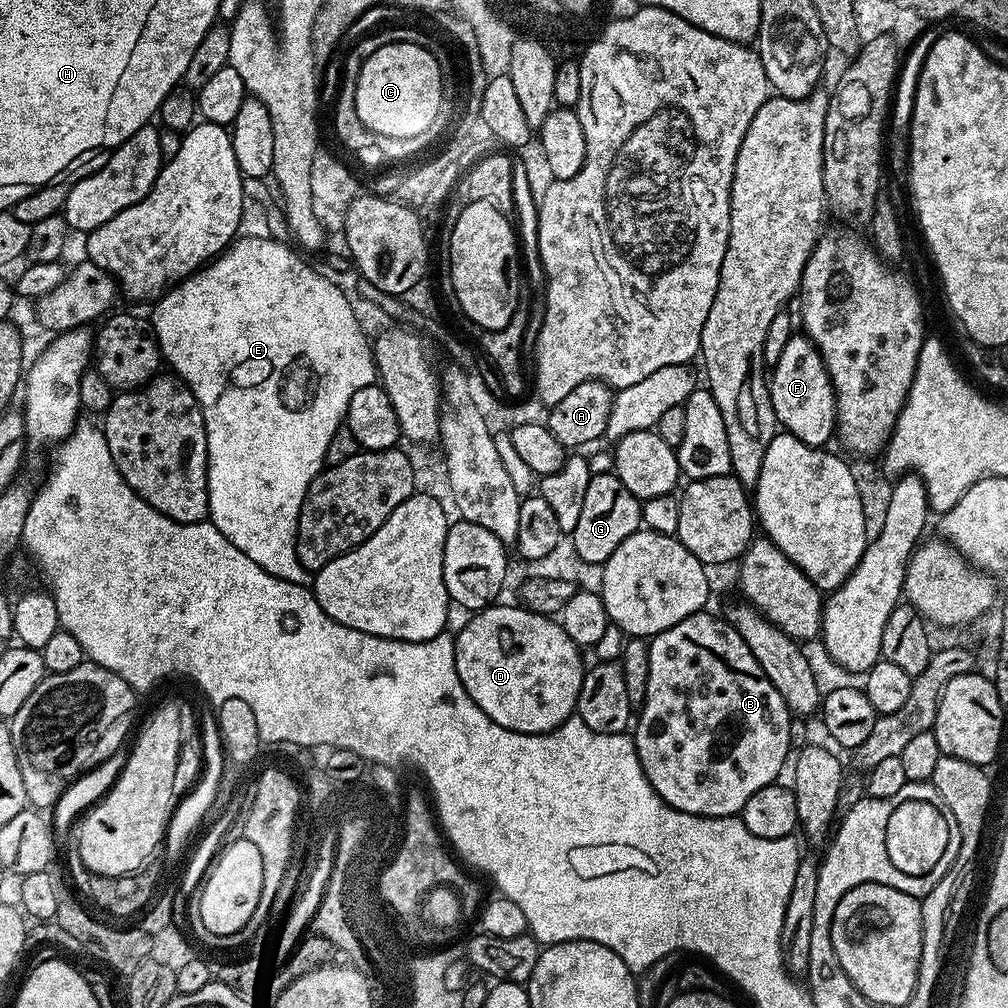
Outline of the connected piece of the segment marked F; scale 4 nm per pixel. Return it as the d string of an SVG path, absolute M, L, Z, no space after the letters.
M794 334L790 342L786 342L786 347L782 350L782 358L778 358L778 362L770 372L770 391L777 425L787 435L806 442L806 446L811 448L824 448L831 436L833 439L836 432L836 392L832 389L832 379L820 356L820 351L807 335Z

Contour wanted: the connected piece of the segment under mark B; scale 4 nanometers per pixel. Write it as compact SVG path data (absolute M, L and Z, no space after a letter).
M705 610L696 612L690 618L670 626L670 630L658 633L657 636L651 637L648 645L649 650L649 681L646 682L646 694L643 704L639 705L638 715L634 720L634 739L638 758L650 786L660 795L670 806L674 806L683 812L689 812L695 816L735 816L743 813L746 802L758 790L762 790L767 784L777 783L780 771L784 768L784 763L790 760L790 728L793 717L788 711L786 702L778 690L766 678L762 666L758 666L758 658L750 654L750 646L742 642L738 630L728 623L727 619L711 616L711 611Z

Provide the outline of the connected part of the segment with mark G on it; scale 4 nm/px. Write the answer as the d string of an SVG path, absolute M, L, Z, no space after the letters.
M597 471L590 478L590 486L586 486L586 502L582 502L582 514L578 517L578 526L570 534L570 541L577 557L585 562L605 564L626 542L630 534L641 531L641 505L640 501L622 482L617 478L615 471Z

